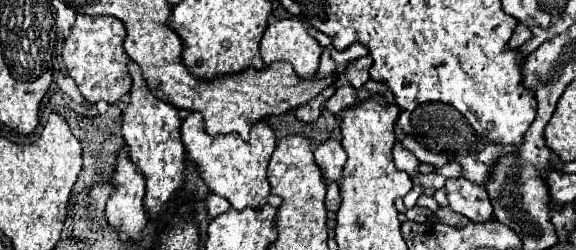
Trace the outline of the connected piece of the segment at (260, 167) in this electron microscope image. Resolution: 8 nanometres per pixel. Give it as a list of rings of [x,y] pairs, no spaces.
[[[191,112],[183,120],[179,132],[187,156],[197,166],[205,184],[211,188],[211,192],[227,198],[235,210],[243,210],[247,206],[257,208],[263,204],[277,208],[281,204],[281,198],[271,194],[271,186],[267,182],[267,164],[277,148],[277,138],[265,122],[257,122],[253,126],[249,140],[243,140],[239,134],[207,136],[201,116],[197,112]]]

